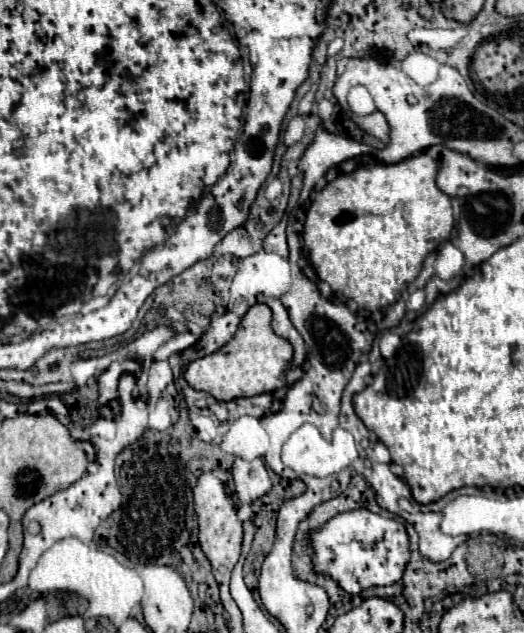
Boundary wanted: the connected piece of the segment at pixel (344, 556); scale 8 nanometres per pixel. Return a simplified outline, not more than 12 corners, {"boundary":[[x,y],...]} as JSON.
{"boundary":[[368,509],[312,535],[316,571],[352,595],[400,581],[404,525]]}

